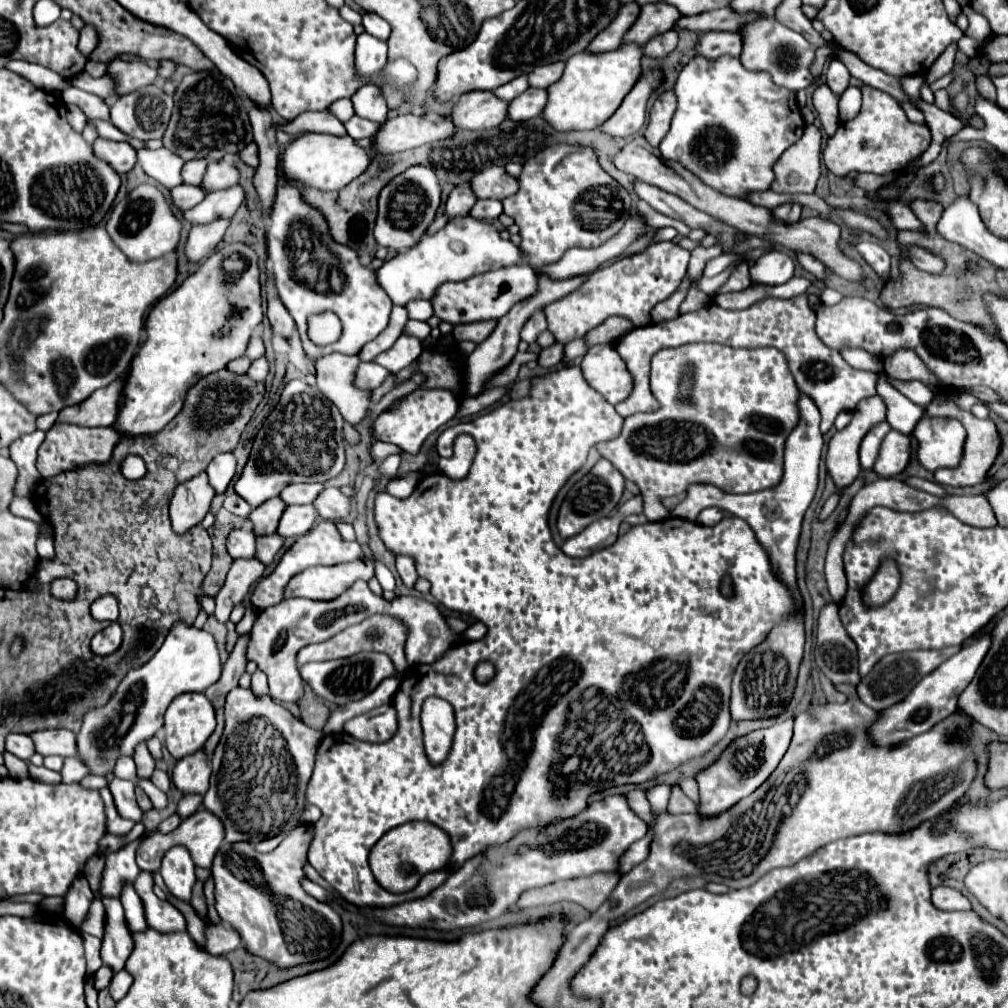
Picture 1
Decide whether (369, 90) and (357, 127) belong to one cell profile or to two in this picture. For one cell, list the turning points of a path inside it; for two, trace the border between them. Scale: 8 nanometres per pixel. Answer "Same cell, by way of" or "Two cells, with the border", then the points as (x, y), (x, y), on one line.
Two cells, with the border (355, 114), (359, 115), (360, 117), (363, 117), (364, 119), (375, 121), (376, 123), (381, 124)

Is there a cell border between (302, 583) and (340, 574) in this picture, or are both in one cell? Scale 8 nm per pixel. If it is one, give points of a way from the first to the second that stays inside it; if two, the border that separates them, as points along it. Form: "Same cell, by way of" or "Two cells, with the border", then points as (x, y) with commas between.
Same cell, by way of (321, 582)

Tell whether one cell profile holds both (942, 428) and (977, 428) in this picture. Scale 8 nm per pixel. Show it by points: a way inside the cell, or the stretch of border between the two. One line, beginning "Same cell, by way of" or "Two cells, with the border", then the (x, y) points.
Two cells, with the border (925, 414), (928, 414), (928, 417), (931, 418), (962, 419), (967, 431), (967, 442), (966, 446), (964, 446), (962, 462), (959, 467), (955, 468)

